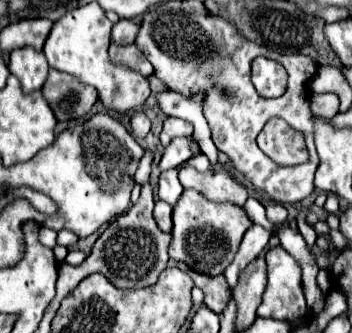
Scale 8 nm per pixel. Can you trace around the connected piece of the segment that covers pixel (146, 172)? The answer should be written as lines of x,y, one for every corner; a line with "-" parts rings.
146,151
144,157
142,157
142,161
140,161
140,165
138,165
138,171
136,171
136,175
134,175
134,179
136,179
136,183
138,183
140,187
150,181
150,179
148,179
148,177
150,177
150,163
152,163
152,153

